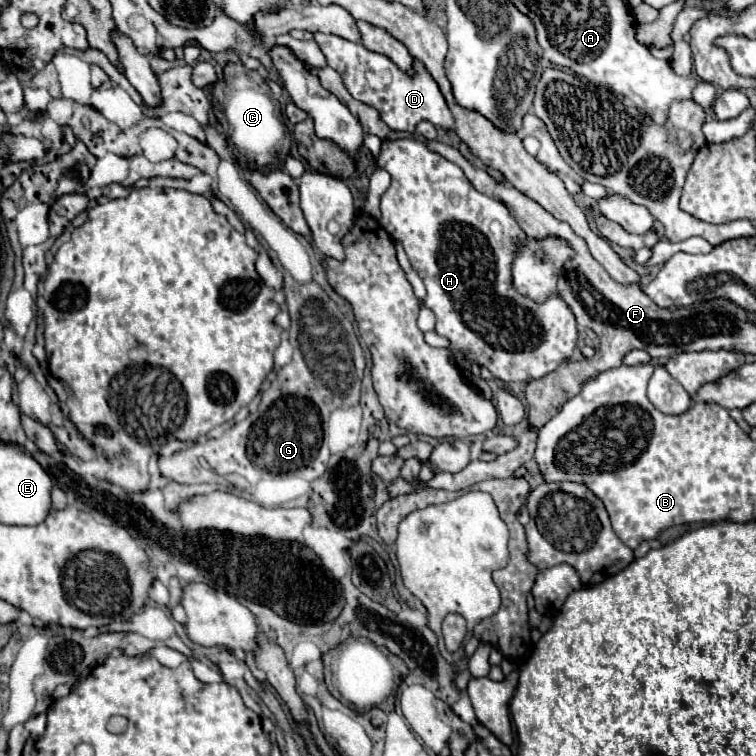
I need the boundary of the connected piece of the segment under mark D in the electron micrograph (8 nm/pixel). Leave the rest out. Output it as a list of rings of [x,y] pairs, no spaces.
[[[315,34],[315,42],[321,46],[323,54],[327,56],[327,64],[335,68],[347,90],[353,94],[353,98],[377,108],[381,112],[383,122],[393,130],[405,130],[415,132],[415,126],[421,120],[427,120],[435,126],[453,128],[453,116],[447,108],[447,102],[435,84],[435,80],[427,74],[423,64],[415,60],[415,78],[409,78],[405,72],[401,72],[387,56],[367,50],[363,44],[349,42],[345,38],[339,38],[335,34]]]

